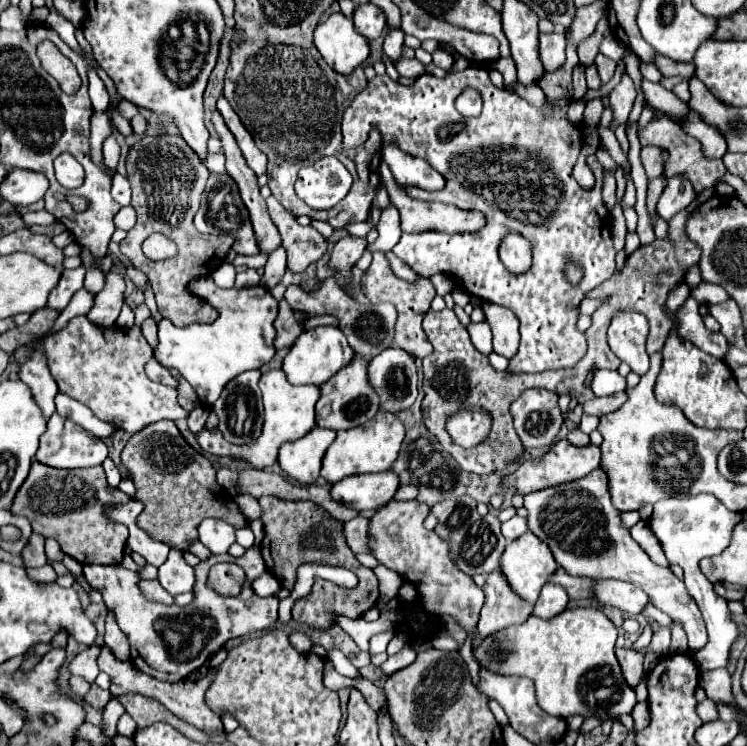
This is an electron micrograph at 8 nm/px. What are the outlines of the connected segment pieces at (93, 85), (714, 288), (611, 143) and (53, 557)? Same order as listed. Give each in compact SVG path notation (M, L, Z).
M92 67L88 69L88 79L90 79L90 101L94 105L94 111L106 111L106 107L110 103L110 95L108 95L102 79L98 77L98 73Z
M700 283L696 287L696 291L692 291L692 295L696 295L696 299L700 303L724 303L724 301L728 301L728 293L724 289L720 289L720 285Z
M600 124L598 125L597 129L600 136L601 144L608 149L608 152L610 153L610 156L614 159L614 161L618 165L622 166L626 177L631 171L631 165L626 155L621 150L620 144L613 130L610 128L604 128Z
M46 539L46 555L48 555L50 561L56 561L56 563L60 563L64 559L60 545L54 539Z

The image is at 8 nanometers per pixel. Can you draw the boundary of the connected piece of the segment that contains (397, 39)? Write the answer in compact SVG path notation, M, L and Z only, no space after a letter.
M390 31L388 37L384 39L384 53L388 55L388 59L396 65L396 61L402 57L402 46L404 43L405 34L398 31Z

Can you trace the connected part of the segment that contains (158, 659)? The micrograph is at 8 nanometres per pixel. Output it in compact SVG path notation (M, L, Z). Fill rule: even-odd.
M252 545L246 549L242 557L232 557L228 553L224 555L210 555L210 559L200 561L194 567L196 583L194 583L194 599L186 607L178 605L162 605L162 603L150 603L140 595L140 589L136 587L138 574L123 568L120 565L84 565L83 573L90 585L102 589L104 603L108 609L116 613L118 627L124 631L124 635L130 641L130 659L132 663L142 671L162 681L176 681L184 679L196 669L200 669L206 659L212 657L220 647L224 647L230 639L244 637L248 633L258 633L264 629L270 629L276 625L278 619L278 597L262 599L252 591L252 581L260 573L266 571L264 559L260 555L260 549ZM220 561L238 563L246 571L246 585L242 587L242 593L236 599L224 599L216 595L212 589L206 587L206 575L212 565Z

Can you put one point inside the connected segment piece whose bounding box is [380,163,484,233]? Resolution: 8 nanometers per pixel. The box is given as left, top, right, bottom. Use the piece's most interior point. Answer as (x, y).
(416, 216)

